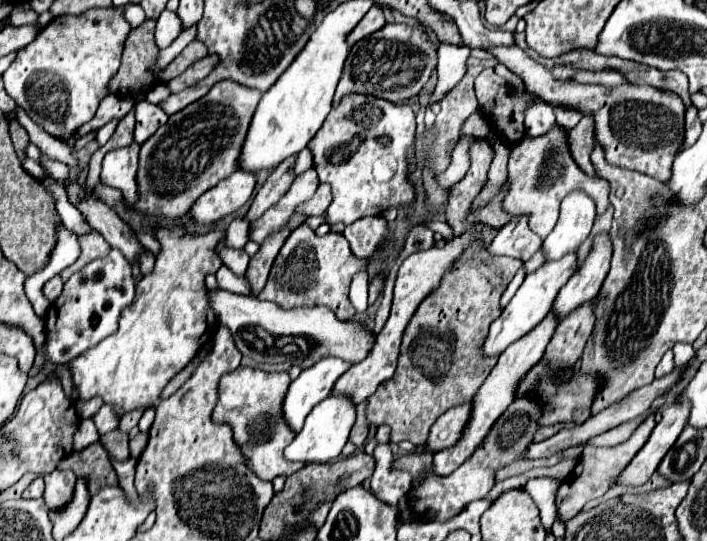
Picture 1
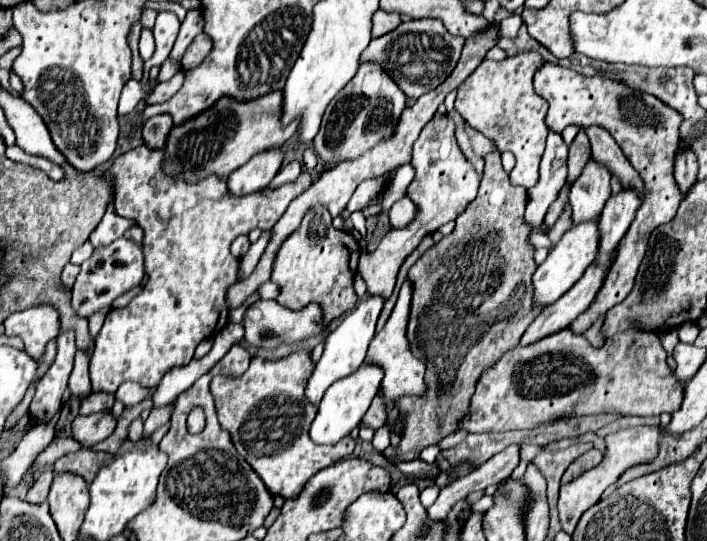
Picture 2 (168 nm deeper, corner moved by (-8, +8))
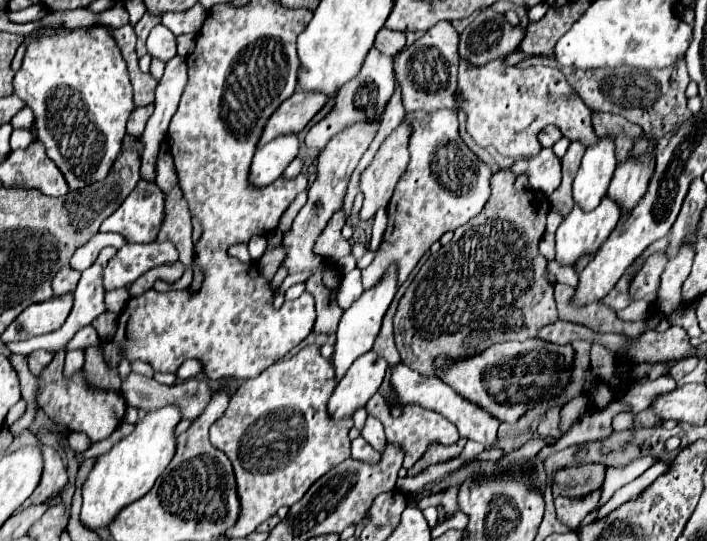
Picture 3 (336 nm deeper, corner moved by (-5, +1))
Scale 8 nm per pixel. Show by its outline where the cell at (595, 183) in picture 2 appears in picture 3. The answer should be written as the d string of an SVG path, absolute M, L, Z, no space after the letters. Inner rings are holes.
M611 135L599 137L597 143L587 147L573 183L573 199L581 209L593 211L599 205L601 197L607 193L615 167L615 139Z

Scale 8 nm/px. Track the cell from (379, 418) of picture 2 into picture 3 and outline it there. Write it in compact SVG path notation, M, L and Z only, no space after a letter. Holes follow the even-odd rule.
M375 393L367 401L367 413L377 417L379 421L383 421L387 441L393 441L393 445L401 445L405 449L405 469L413 467L415 461L419 461L421 455L429 449L429 445L435 445L435 443L453 445L453 443L457 443L457 427L453 423L449 423L443 415L429 411L429 409L423 409L419 405L405 405L405 407L401 407L401 411L403 411L401 417L397 417L397 419L391 417L389 407L387 407L381 393Z

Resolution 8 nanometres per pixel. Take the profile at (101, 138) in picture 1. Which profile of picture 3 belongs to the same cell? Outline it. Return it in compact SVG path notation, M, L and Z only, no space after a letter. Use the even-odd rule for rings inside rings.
M157 25L153 27L149 39L147 39L147 51L151 57L155 59L161 59L161 61L169 61L177 55L177 41L175 41L175 35L163 27L163 25Z

